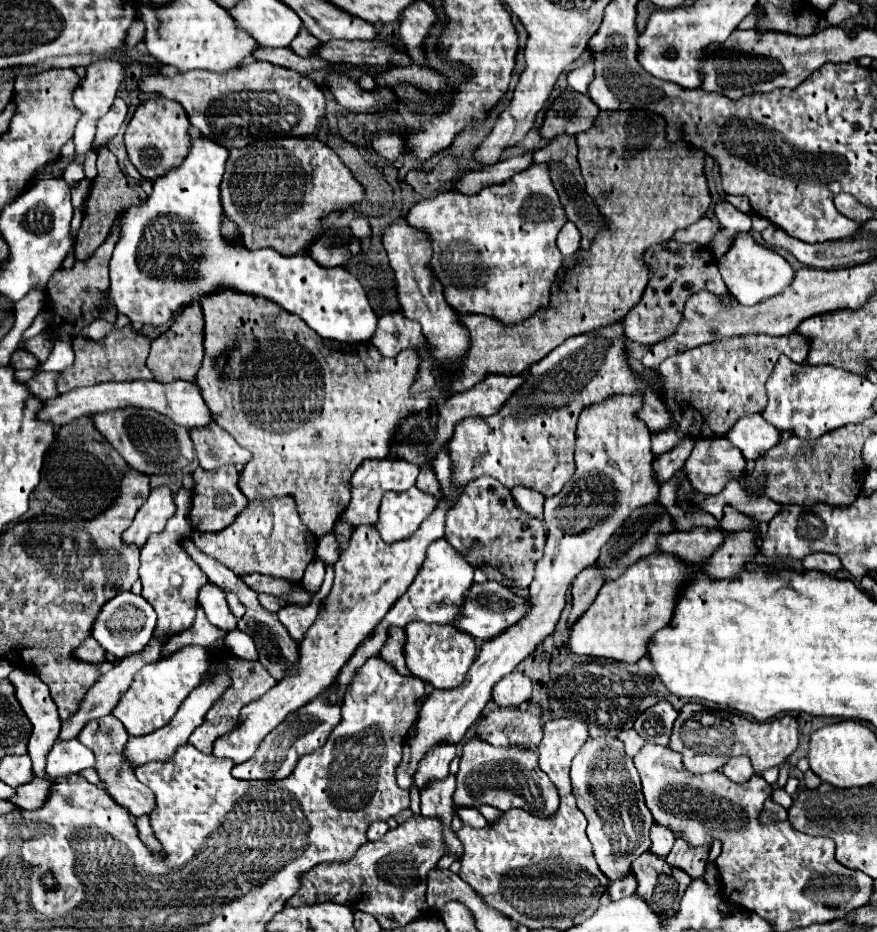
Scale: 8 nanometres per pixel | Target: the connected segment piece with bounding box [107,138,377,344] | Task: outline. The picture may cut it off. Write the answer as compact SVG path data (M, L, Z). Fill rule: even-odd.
M207 138L193 140L193 146L183 164L167 172L167 176L155 180L153 194L147 198L147 202L119 214L117 220L123 222L123 234L111 258L111 288L107 296L117 306L117 312L125 314L131 322L163 326L173 320L175 310L187 302L213 292L217 286L229 286L253 296L275 300L287 312L305 320L311 330L327 340L347 344L367 342L371 332L375 332L377 316L361 282L353 274L343 268L319 266L305 254L283 256L273 248L249 250L243 244L223 242L219 232L219 216L223 214L219 184L225 172L227 156L229 152L223 146L217 146ZM157 216L181 220L195 236L195 240L191 240L187 246L187 256L195 260L187 276L173 280L153 280L139 268L137 260L143 232Z

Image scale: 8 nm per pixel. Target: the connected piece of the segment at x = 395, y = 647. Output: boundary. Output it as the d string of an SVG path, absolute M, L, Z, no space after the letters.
M392 627L389 630L389 638L379 654L383 660L393 664L399 670L399 674L411 676L411 672L407 672L407 666L403 664L403 640L405 640L405 632L399 627Z

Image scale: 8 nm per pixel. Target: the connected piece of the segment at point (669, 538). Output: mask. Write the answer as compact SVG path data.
M691 528L691 530L671 530L667 534L659 536L659 550L667 554L675 554L689 562L701 562L719 544L723 542L721 530L709 530L709 528Z

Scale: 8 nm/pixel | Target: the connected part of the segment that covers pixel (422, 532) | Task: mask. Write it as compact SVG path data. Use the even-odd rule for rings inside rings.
M441 496L433 510L435 514L431 512L431 516L419 526L419 532L413 532L407 540L399 540L399 544L385 544L373 526L359 526L353 530L349 546L335 564L335 582L323 602L323 610L299 646L299 660L267 694L241 708L239 724L229 734L215 740L213 754L217 758L229 758L235 764L249 760L259 748L261 740L275 726L279 726L291 712L307 704L335 682L343 664L383 620L387 608L391 608L391 604L395 604L395 600L407 592L415 572L419 572L423 564L427 546L445 534L447 508L447 500Z

